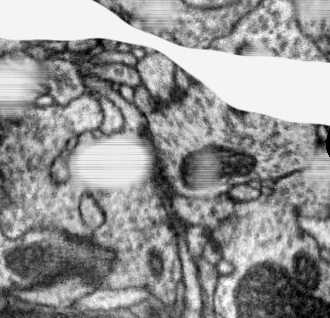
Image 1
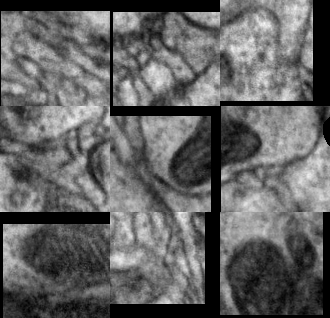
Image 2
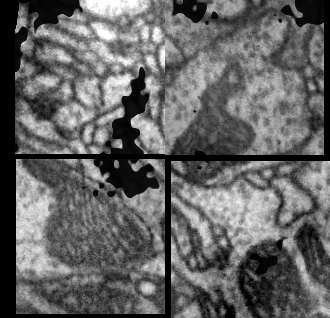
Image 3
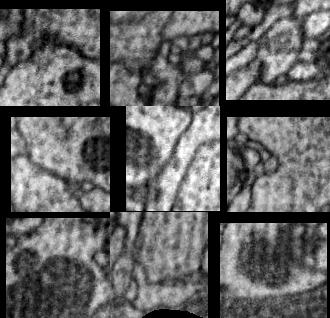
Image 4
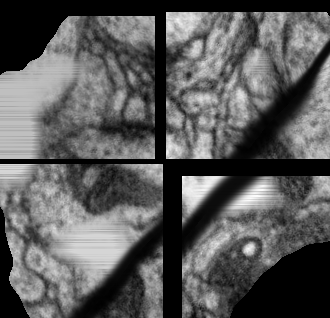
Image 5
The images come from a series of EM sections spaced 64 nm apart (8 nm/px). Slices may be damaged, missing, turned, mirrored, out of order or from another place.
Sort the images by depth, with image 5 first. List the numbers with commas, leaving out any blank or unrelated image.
5, 3, 2, 1, 4

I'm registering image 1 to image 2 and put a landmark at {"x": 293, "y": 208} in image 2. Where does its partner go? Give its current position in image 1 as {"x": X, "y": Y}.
{"x": 291, "y": 212}

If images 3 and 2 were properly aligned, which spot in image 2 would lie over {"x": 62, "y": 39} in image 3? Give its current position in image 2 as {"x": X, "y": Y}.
{"x": 48, "y": 55}

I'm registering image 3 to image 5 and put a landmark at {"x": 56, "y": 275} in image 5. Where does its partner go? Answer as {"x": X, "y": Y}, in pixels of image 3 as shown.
{"x": 326, "y": 174}

